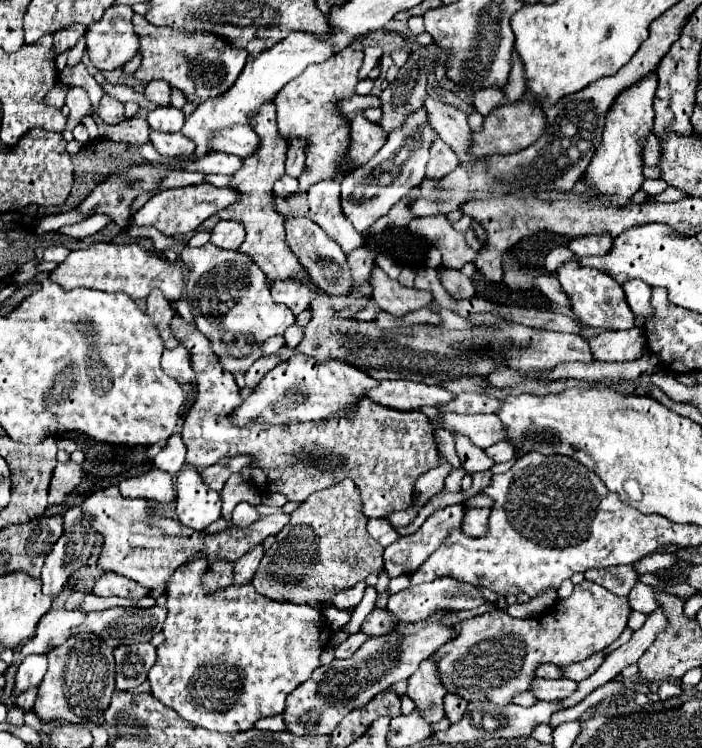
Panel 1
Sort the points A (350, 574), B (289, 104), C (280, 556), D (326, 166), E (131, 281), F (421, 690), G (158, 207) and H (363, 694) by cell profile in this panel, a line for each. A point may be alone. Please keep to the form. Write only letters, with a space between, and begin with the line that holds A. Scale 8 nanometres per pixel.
A C
B D
E
F
G
H

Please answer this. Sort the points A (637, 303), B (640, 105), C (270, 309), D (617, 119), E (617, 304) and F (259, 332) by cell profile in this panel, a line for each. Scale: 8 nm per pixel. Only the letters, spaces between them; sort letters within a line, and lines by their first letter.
A
B D
C F
E

